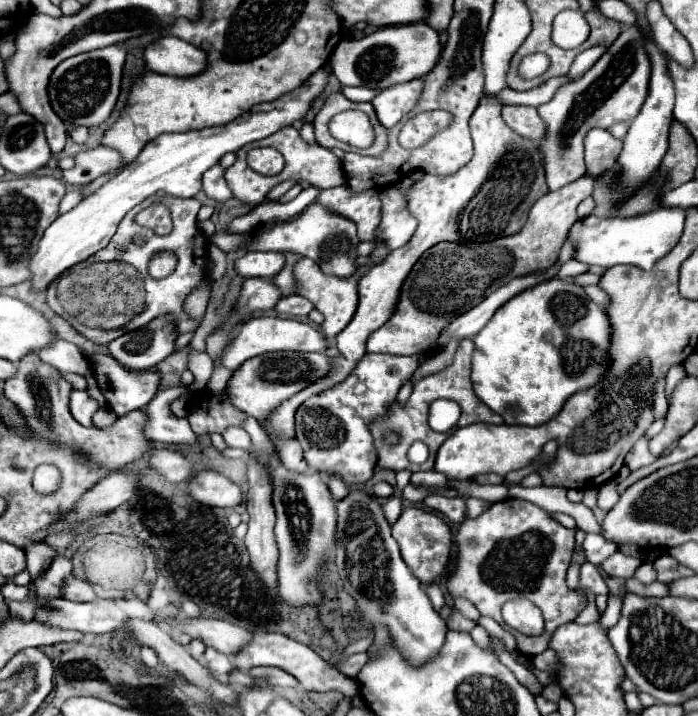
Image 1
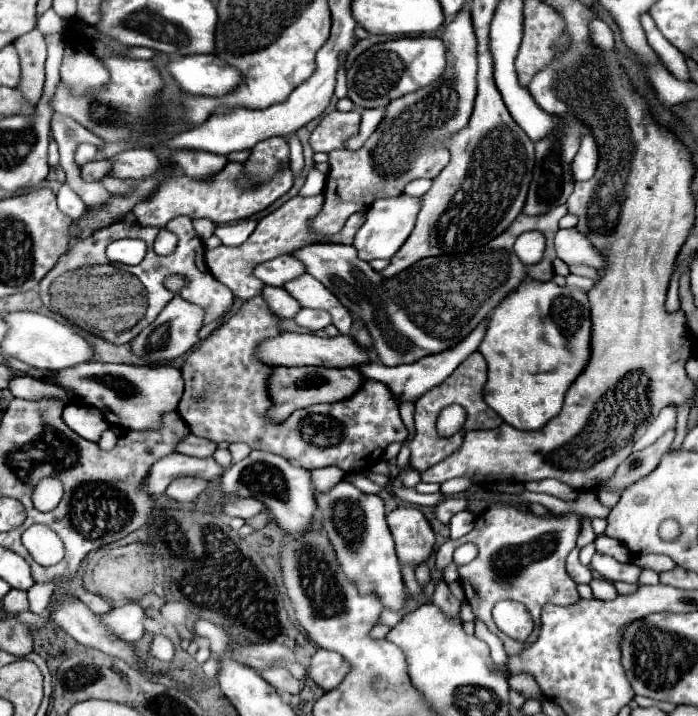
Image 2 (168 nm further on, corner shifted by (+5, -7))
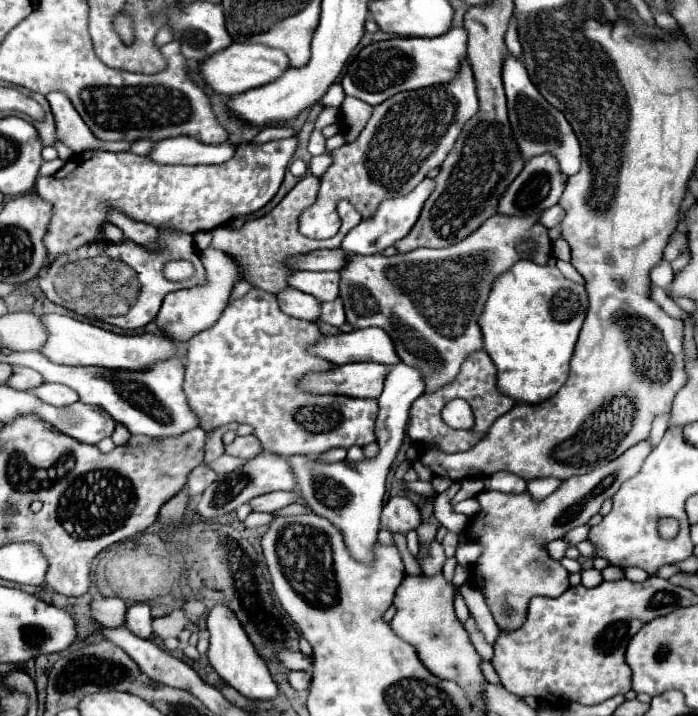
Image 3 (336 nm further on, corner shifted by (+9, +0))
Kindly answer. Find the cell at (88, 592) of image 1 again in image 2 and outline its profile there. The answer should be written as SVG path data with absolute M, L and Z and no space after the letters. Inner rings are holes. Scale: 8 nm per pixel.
M85 592L85 594L83 594L83 604L85 604L91 612L95 612L95 614L103 614L105 610L111 610L111 604L109 604L107 600L103 600L101 596L91 594L91 592Z

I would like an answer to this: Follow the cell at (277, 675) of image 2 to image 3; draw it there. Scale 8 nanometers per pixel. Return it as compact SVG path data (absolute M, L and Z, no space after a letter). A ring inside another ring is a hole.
M291 671L289 673L289 683L297 691L307 691L311 685L311 673L309 671Z

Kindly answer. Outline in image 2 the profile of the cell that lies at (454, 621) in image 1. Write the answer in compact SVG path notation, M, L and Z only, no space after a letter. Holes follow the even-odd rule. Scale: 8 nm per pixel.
M439 582L437 588L435 588L435 594L433 594L433 604L439 606L443 610L443 614L447 618L459 618L459 600L455 600L451 594L449 594L449 588L445 582Z

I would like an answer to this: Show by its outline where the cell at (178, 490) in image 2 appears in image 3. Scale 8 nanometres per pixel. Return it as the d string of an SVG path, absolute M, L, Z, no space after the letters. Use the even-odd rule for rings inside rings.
M199 465L195 467L191 473L189 473L189 479L187 479L187 489L189 489L189 495L191 497L199 497L213 481L217 481L217 473L213 469L209 469L207 465Z

